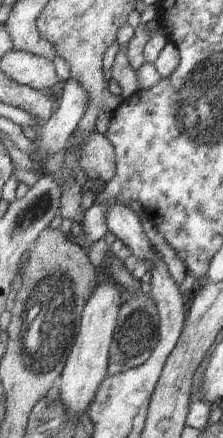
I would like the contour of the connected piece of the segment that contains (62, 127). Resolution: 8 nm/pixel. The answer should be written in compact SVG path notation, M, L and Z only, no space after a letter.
M74 78L67 79L58 109L56 108L52 117L40 127L38 136L41 143L36 146L34 159L41 157L43 160L46 154L65 150L88 106L89 97L84 86Z

